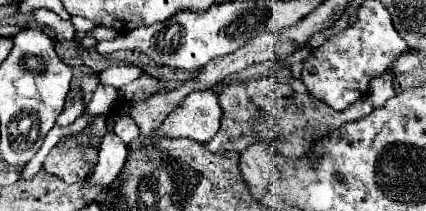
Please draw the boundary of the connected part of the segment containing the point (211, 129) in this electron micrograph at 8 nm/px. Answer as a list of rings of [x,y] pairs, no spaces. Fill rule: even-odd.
[[[213,90],[191,92],[183,98],[179,108],[163,120],[159,130],[151,132],[135,152],[141,152],[147,144],[153,144],[161,138],[193,138],[197,142],[209,142],[219,130],[221,108],[217,102],[217,94]]]

